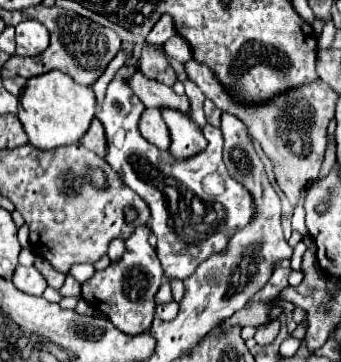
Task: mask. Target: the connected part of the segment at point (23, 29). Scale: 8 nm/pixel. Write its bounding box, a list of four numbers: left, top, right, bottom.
[17,21,49,55]

